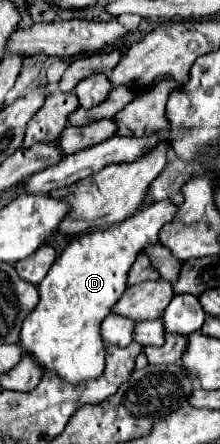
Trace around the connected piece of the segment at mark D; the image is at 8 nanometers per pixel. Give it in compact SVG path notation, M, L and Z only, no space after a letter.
M169 200L153 202L139 210L135 216L115 224L109 230L95 230L87 232L73 242L67 244L63 254L53 262L49 274L39 284L39 304L35 310L25 318L21 328L21 344L23 350L33 354L33 358L45 368L55 370L63 380L77 384L77 380L91 380L101 376L105 368L105 342L101 338L101 322L111 314L111 308L117 304L121 294L127 288L129 268L133 266L135 258L145 246L159 242L159 230L177 214L177 206Z

